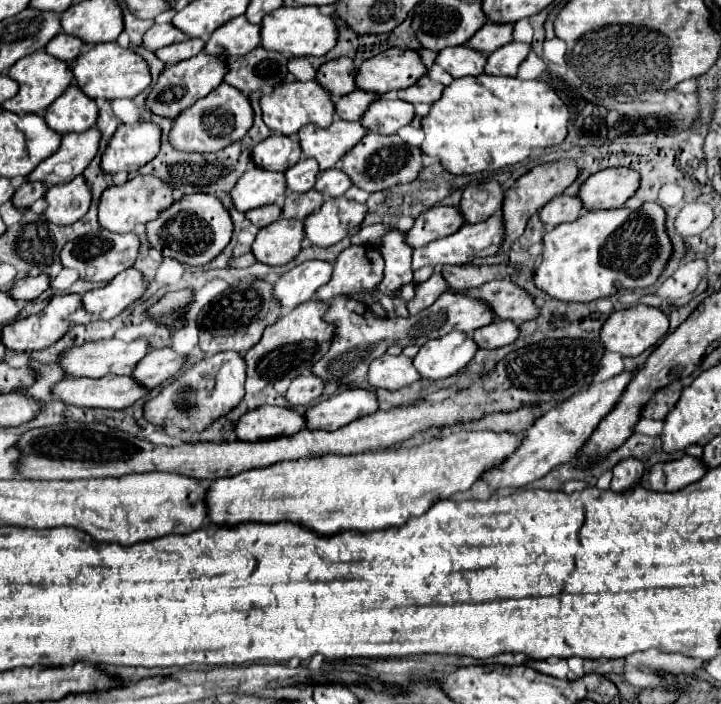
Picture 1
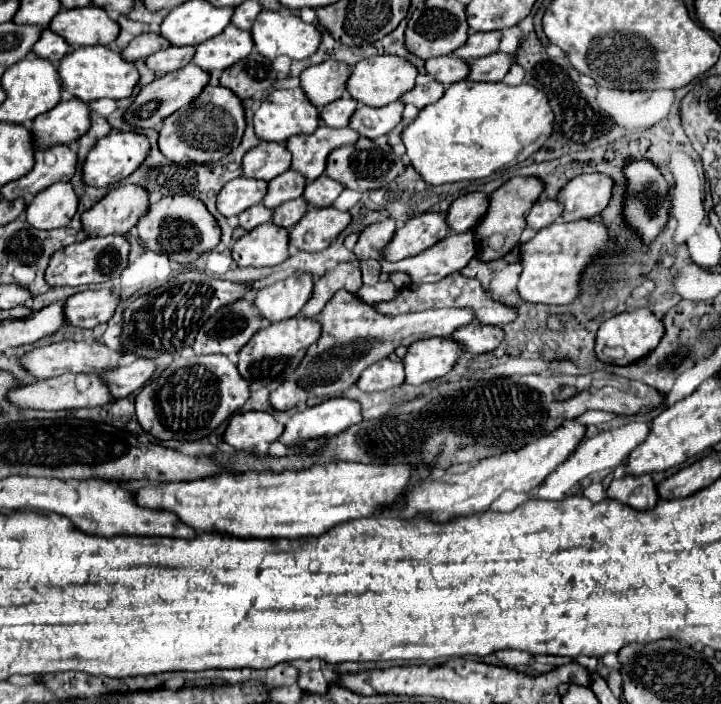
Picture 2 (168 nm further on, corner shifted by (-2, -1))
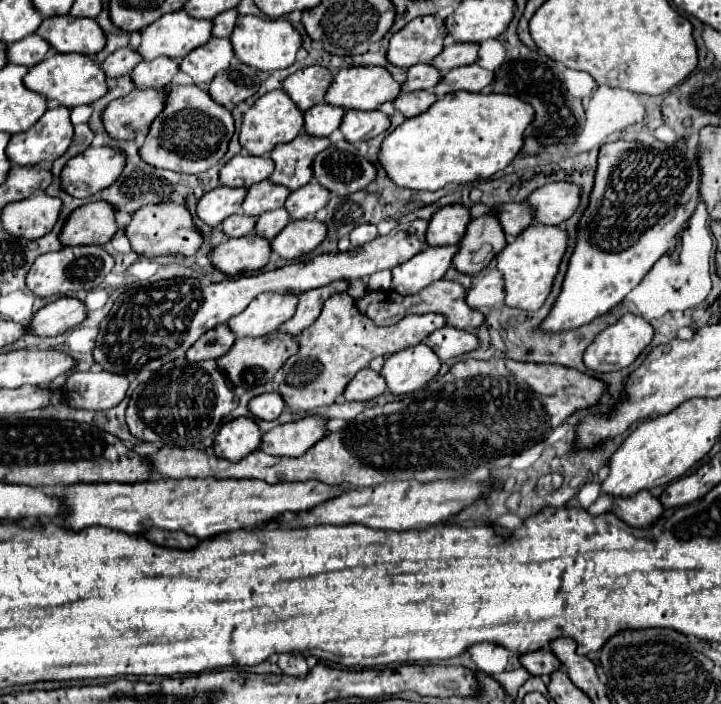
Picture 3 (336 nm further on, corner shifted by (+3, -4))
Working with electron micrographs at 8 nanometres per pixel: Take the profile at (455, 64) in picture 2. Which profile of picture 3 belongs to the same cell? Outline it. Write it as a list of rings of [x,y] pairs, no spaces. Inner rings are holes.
[[[412,65],[406,73],[406,81],[402,83],[400,91],[418,91],[418,89],[432,89],[440,81],[440,71],[432,65]]]

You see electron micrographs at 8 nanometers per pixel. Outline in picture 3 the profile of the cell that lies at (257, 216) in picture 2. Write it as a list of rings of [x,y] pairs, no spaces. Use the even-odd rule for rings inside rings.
[[[236,213],[236,215],[230,215],[228,219],[224,219],[222,231],[224,231],[226,237],[244,237],[244,235],[254,231],[254,225],[256,225],[254,217]]]

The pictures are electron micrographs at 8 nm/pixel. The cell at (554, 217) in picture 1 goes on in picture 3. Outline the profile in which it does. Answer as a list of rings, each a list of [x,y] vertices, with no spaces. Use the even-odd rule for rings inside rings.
[[[502,203],[492,207],[490,211],[496,211],[496,217],[504,233],[512,237],[516,237],[520,231],[524,231],[532,223],[532,211],[526,209],[526,203]]]

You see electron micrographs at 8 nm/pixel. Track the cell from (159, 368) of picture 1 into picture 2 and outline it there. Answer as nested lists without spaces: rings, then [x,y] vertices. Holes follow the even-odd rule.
[[[139,358],[129,366],[113,368],[109,372],[101,372],[101,378],[109,384],[109,390],[117,398],[125,398],[135,390],[141,390],[147,380],[155,374],[157,366],[151,358]]]

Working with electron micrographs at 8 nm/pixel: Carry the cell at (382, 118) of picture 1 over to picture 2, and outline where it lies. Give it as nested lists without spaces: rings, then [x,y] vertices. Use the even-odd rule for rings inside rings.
[[[401,100],[391,102],[389,106],[359,106],[355,114],[351,116],[349,128],[357,130],[361,136],[375,140],[383,134],[389,134],[403,118],[403,108],[405,104]]]

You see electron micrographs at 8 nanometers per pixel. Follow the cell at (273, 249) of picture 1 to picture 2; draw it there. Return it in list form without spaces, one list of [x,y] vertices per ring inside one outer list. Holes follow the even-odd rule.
[[[273,222],[247,232],[233,246],[233,260],[239,266],[277,266],[289,258],[289,232]]]

